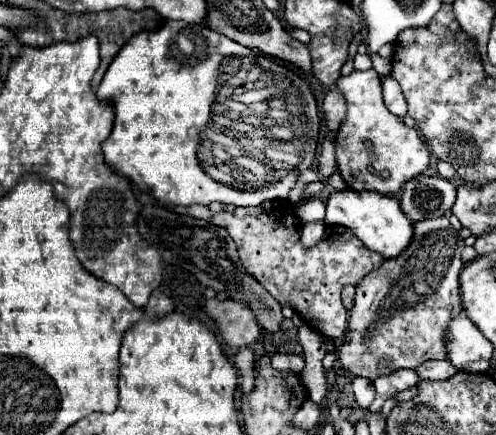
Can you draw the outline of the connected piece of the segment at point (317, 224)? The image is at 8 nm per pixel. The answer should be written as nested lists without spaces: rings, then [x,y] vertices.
[[[310,221],[310,223],[304,223],[300,233],[302,233],[302,243],[304,243],[306,247],[316,245],[316,243],[322,239],[322,233],[324,233],[324,221]]]

